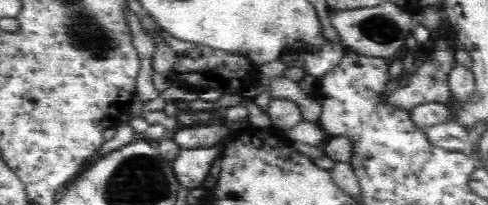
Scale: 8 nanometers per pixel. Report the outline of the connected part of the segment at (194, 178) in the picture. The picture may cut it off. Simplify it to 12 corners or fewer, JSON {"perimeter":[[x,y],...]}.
{"perimeter":[[220,146],[180,148],[170,167],[182,186],[199,187]]}

